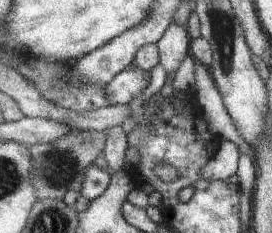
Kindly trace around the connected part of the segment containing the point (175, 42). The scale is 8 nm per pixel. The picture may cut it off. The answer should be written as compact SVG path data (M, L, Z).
M172 21L158 41L159 64L166 73L174 73L180 67L182 57L190 50L187 31Z

